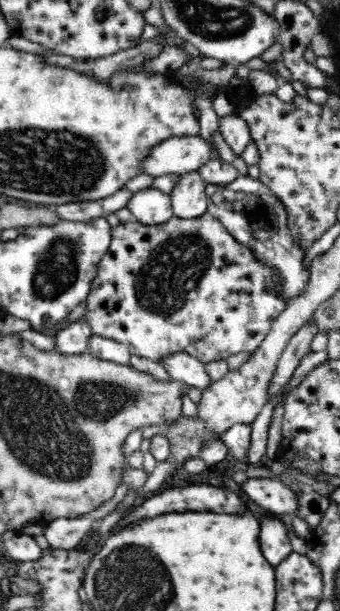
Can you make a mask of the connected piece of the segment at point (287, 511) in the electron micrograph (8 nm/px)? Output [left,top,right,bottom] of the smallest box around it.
[239,477,300,518]

